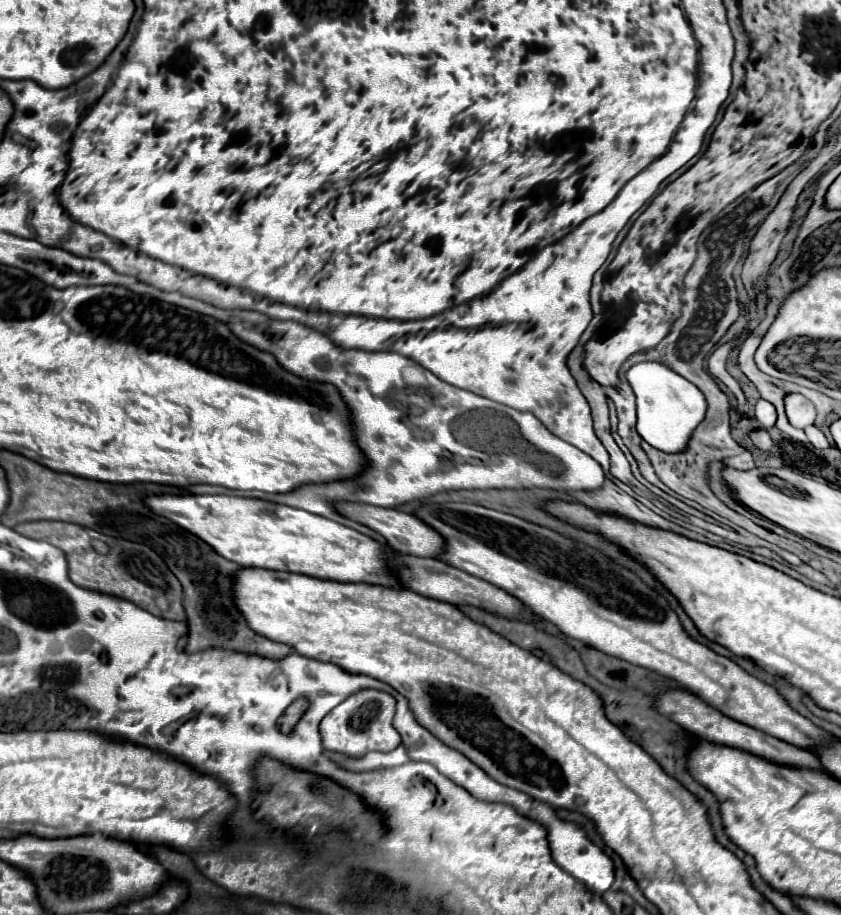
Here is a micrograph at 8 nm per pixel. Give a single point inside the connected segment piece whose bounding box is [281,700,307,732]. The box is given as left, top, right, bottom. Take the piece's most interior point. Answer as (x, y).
(293, 714)

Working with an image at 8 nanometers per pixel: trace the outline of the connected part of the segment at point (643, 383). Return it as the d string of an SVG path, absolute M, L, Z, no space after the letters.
M639 362L627 372L627 380L637 396L637 434L663 452L685 450L691 432L705 418L705 394L681 374L661 362Z

